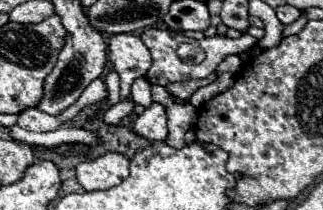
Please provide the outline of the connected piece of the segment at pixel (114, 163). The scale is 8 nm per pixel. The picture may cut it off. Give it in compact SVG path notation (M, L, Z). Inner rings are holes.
M105 152L103 156L81 162L75 170L77 182L85 190L107 190L129 176L129 158L119 152Z

